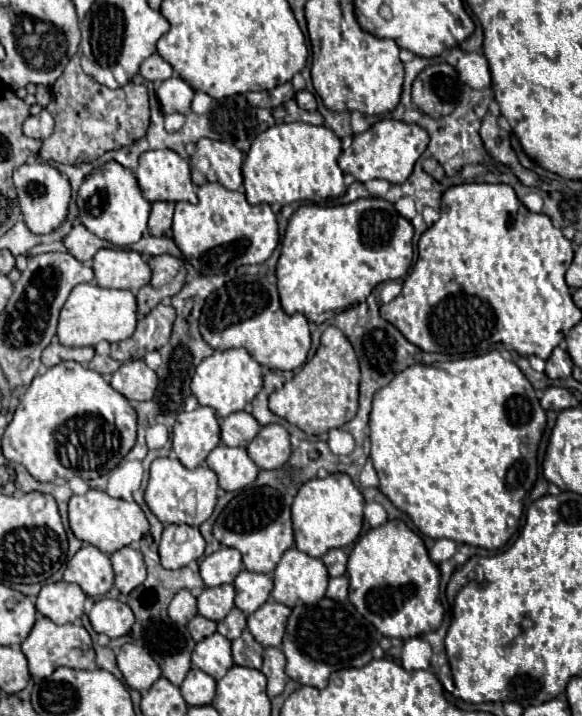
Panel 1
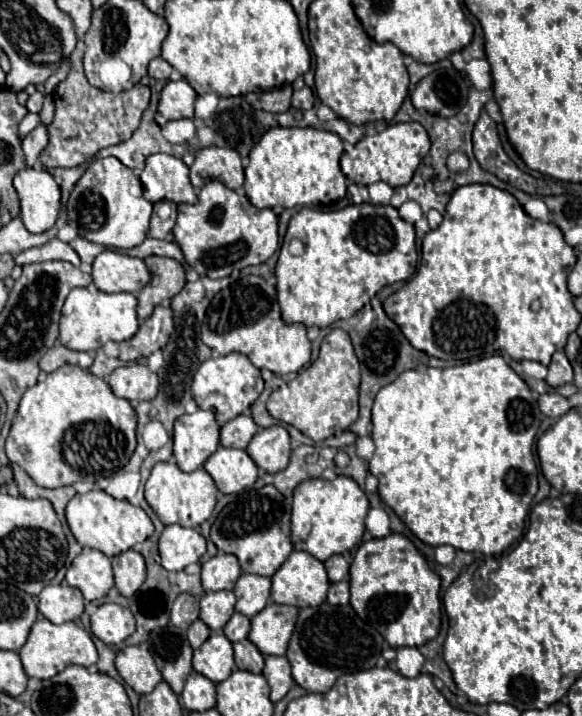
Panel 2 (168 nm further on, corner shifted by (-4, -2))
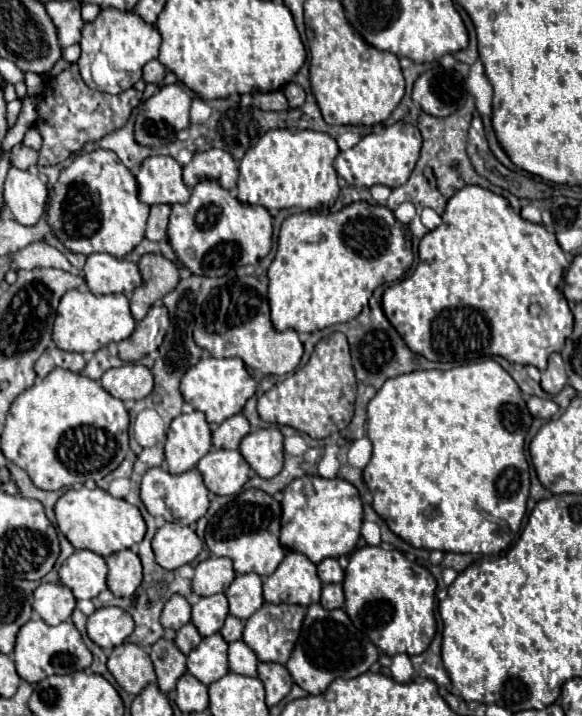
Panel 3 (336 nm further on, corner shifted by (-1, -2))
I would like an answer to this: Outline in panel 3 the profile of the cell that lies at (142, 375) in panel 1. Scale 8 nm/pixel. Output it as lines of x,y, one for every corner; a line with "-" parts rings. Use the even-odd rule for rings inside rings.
132,362
106,370
100,384
118,400
140,400
146,398
154,388
152,372
146,366

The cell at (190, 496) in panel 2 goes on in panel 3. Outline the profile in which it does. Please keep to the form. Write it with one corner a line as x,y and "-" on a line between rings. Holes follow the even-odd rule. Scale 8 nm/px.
150,468
140,484
140,498
150,512
150,516
162,516
166,522
176,522
180,526
190,526
202,518
208,510
208,488
202,482
202,476
196,468
184,474
170,474
164,468

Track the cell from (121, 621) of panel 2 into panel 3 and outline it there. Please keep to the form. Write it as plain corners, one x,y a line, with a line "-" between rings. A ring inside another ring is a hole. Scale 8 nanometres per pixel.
106,606
88,618
86,630
90,640
106,650
120,646
132,634
134,622
126,610

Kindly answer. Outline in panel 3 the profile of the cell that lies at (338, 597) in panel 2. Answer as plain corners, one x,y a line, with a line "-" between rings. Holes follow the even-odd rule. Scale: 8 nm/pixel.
324,584
324,586
322,586
320,604
322,604
326,610
344,608
344,590
342,590
342,584

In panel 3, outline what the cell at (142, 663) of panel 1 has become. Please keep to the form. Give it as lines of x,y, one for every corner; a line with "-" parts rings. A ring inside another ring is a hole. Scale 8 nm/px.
136,644
116,646
108,658
108,670
114,680
132,696
140,694
148,684
156,682
150,656

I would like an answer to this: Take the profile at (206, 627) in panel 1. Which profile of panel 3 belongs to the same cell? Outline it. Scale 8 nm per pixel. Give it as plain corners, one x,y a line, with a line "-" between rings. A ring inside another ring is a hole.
184,624
178,632
176,632
176,638
174,638
174,644
178,646
178,650
182,654
188,654
192,648
196,648
200,644
202,636
198,634
196,626
194,624

